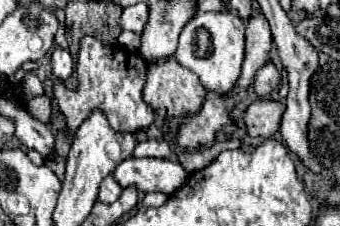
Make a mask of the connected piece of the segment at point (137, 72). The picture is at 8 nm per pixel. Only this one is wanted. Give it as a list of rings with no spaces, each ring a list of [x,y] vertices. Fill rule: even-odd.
[[[85,37],[81,41],[81,51],[79,51],[79,61],[77,61],[77,77],[79,77],[79,87],[69,91],[63,81],[55,81],[53,85],[53,99],[59,105],[59,109],[65,113],[69,129],[77,131],[77,127],[85,121],[85,117],[93,111],[93,109],[103,109],[107,113],[107,119],[111,123],[111,127],[115,131],[129,131],[129,133],[137,133],[145,127],[149,127],[149,123],[153,123],[153,109],[143,101],[141,91],[145,85],[145,61],[121,47],[105,47],[103,43],[99,43],[93,37]]]

